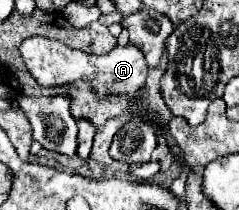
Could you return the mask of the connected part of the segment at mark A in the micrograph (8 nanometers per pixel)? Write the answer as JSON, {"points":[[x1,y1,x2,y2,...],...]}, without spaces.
{"points":[[33,36,33,38,23,40,19,50,21,50,21,58,23,58,27,70,33,74,33,78,39,82,39,86,45,86,45,88,57,88,63,84,85,80,101,96,107,92,135,94,145,84,147,72,149,72,143,52,139,48,133,48,133,44,117,46,105,56,95,56,95,54,87,54,81,50,71,50,69,46,65,46,63,42,57,42,57,40]]}

